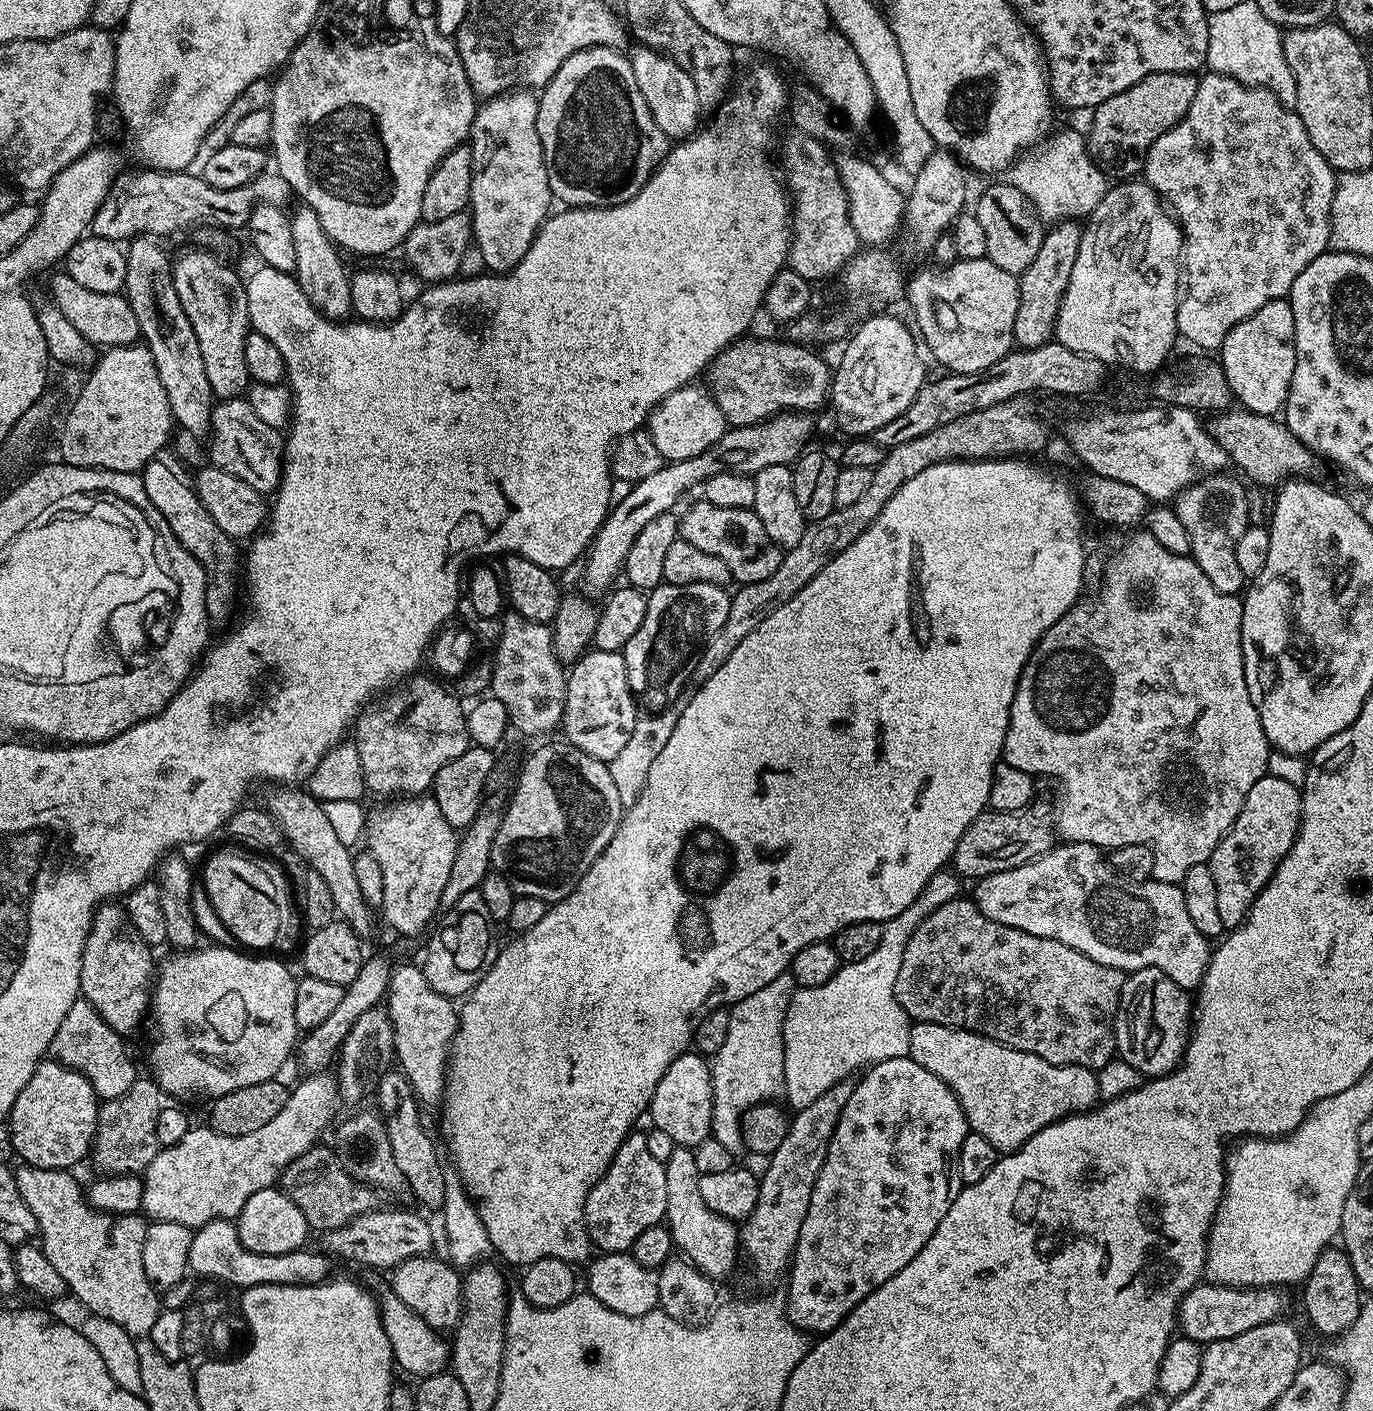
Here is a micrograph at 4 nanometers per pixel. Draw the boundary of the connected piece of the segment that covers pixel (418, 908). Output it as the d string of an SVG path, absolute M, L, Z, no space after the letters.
M431 794L381 804L381 808L371 809L368 817L366 848L382 866L380 908L385 922L401 937L412 938L428 923L431 925L441 911L440 899L450 878L450 866L454 866L458 832L442 818L442 810L438 810L438 802Z

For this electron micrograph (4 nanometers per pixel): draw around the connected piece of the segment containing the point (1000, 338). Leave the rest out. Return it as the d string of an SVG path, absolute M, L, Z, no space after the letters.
M958 259L955 264L941 267L939 271L916 272L906 280L906 303L912 307L916 319L915 331L923 347L932 351L932 356L949 373L974 374L994 366L1008 352L1013 351L1014 317L1018 314L1020 281L994 262Z

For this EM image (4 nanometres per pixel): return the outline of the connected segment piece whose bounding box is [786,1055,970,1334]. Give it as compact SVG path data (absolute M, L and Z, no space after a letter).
M909 1055L890 1058L871 1065L860 1078L860 1081L858 1079L855 1081L850 1102L846 1102L842 1110L842 1118L838 1118L838 1126L830 1138L826 1162L818 1174L818 1182L814 1182L814 1194L810 1194L810 1210L806 1210L802 1230L798 1230L798 1242L792 1252L792 1263L787 1273L787 1276L789 1275L788 1296L786 1295L788 1321L805 1334L833 1332L848 1317L850 1310L858 1306L858 1302L862 1302L871 1292L878 1290L882 1282L894 1278L894 1274L898 1274L902 1266L909 1264L923 1250L926 1242L930 1242L934 1230L938 1230L938 1222L946 1218L946 1210L950 1210L954 1198L958 1198L962 1187L958 1174L958 1150L962 1150L962 1138L966 1138L970 1129L962 1106L950 1090L948 1083L930 1074L926 1066L918 1066L918 1062L914 1062Z

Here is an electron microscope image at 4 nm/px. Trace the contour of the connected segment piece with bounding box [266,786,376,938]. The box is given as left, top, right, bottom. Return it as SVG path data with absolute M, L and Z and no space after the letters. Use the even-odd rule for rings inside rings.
M280 786L272 791L276 792L269 794L266 808L280 824L287 847L299 854L311 868L318 870L318 874L322 874L330 889L330 898L334 898L337 917L350 925L357 936L367 938L376 920L372 917L375 916L373 908L366 902L366 898L362 898L362 889L359 888L358 878L354 874L353 849L347 848L334 835L330 821L326 819L323 803L311 792L300 786Z

